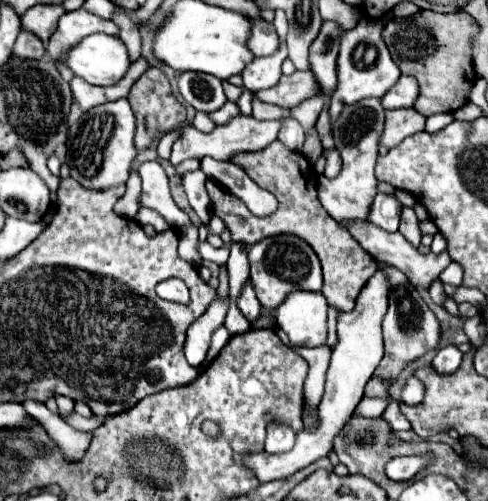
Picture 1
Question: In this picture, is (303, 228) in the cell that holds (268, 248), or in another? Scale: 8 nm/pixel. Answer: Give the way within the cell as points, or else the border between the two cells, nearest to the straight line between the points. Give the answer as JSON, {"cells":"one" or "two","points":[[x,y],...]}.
{"cells":"two","points":[[248,248],[270,236],[295,234],[298,238],[308,242],[318,255],[323,270],[323,280]]}

